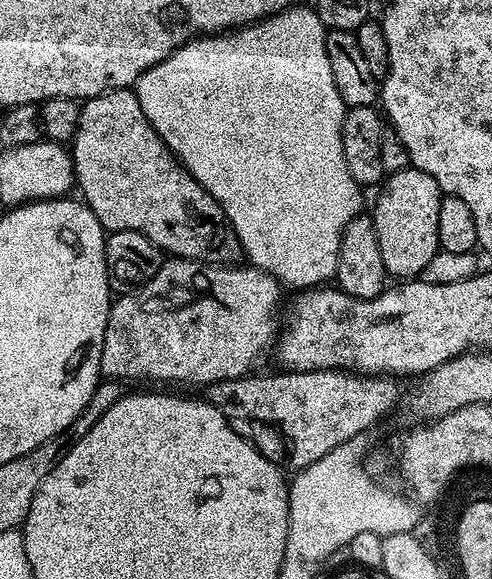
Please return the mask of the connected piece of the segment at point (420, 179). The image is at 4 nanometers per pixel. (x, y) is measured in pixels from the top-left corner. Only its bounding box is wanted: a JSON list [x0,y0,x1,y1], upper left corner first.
[370,165,442,281]

